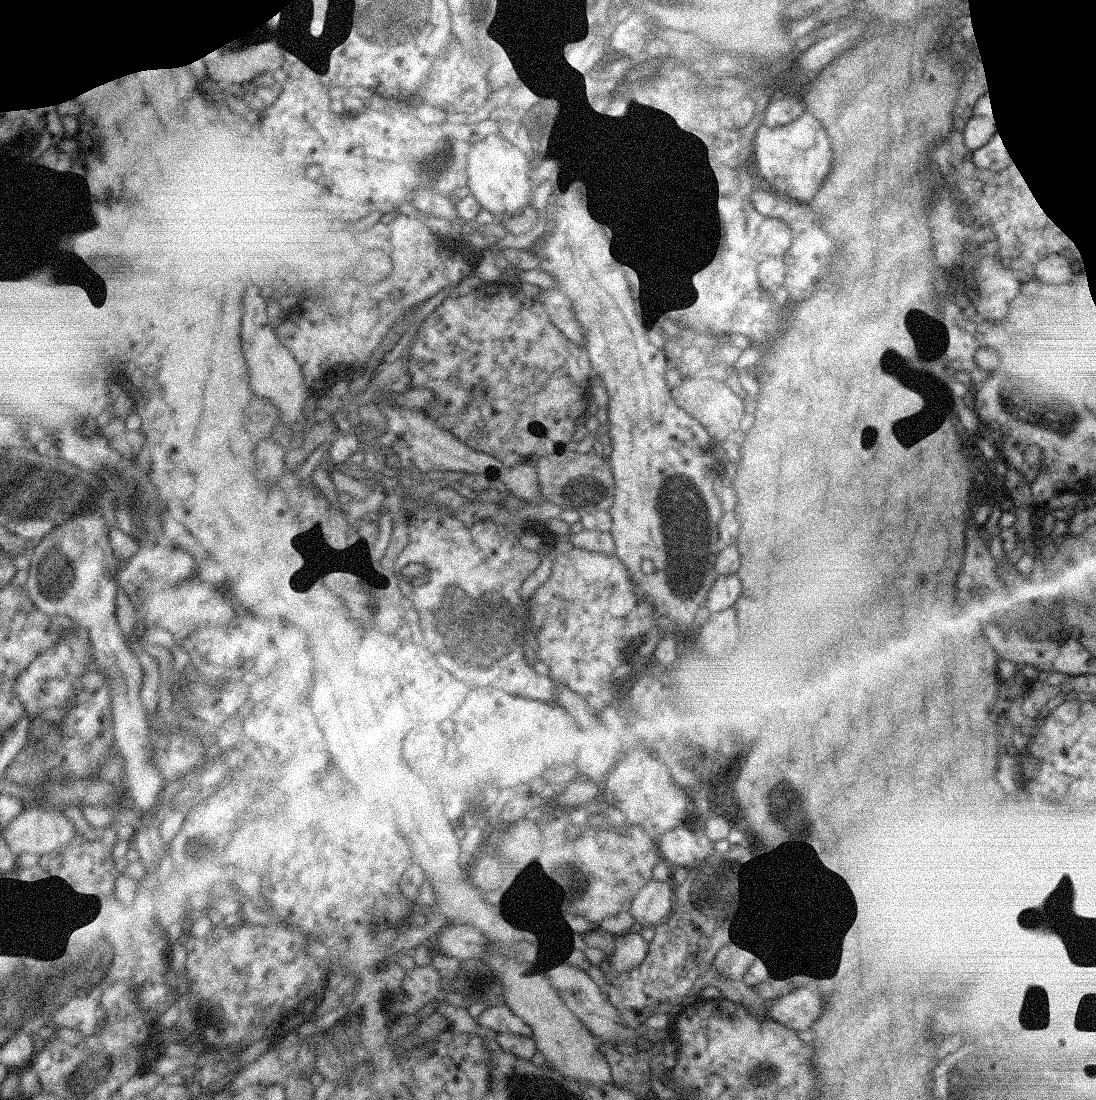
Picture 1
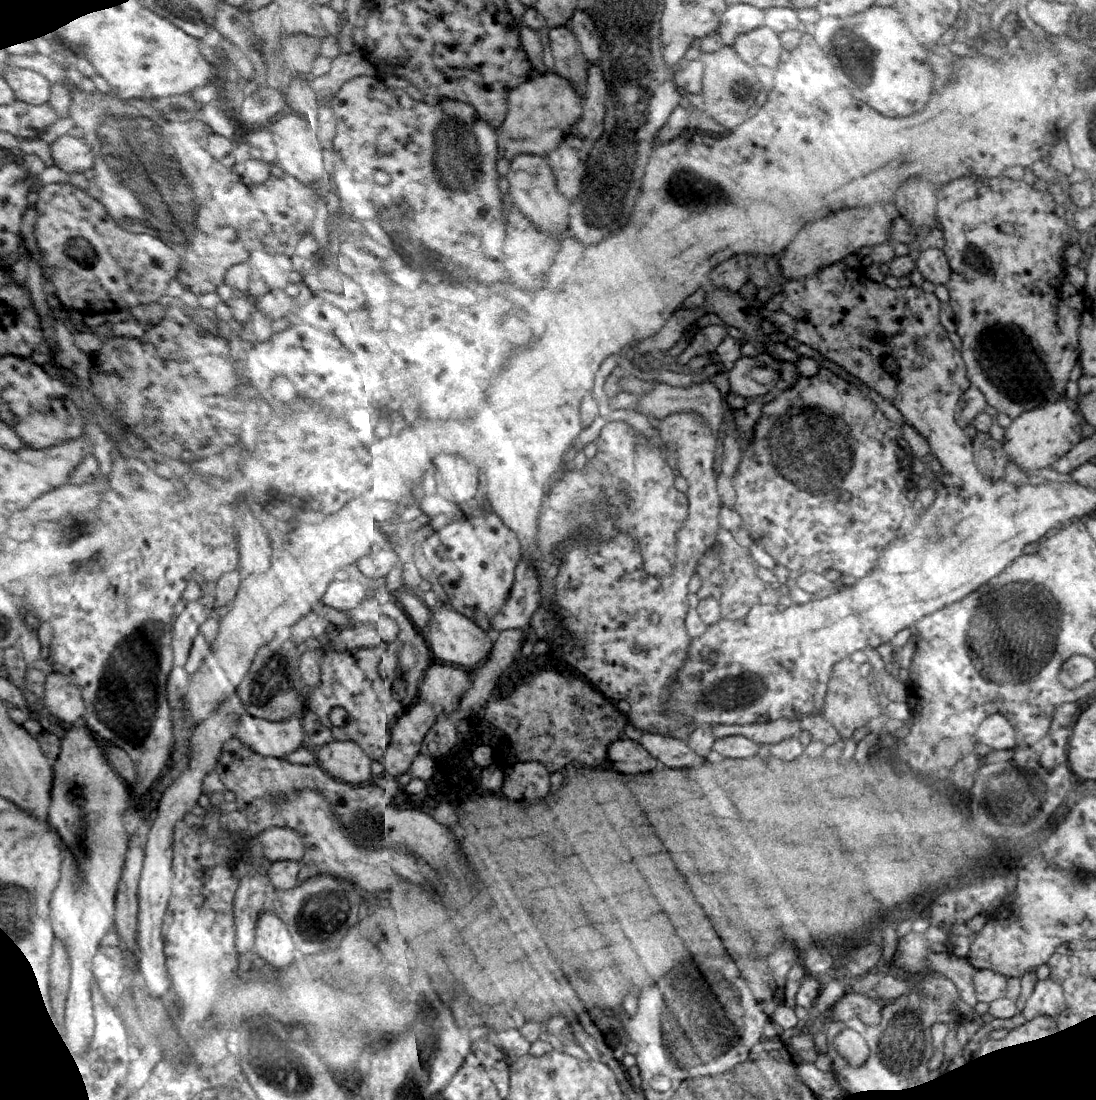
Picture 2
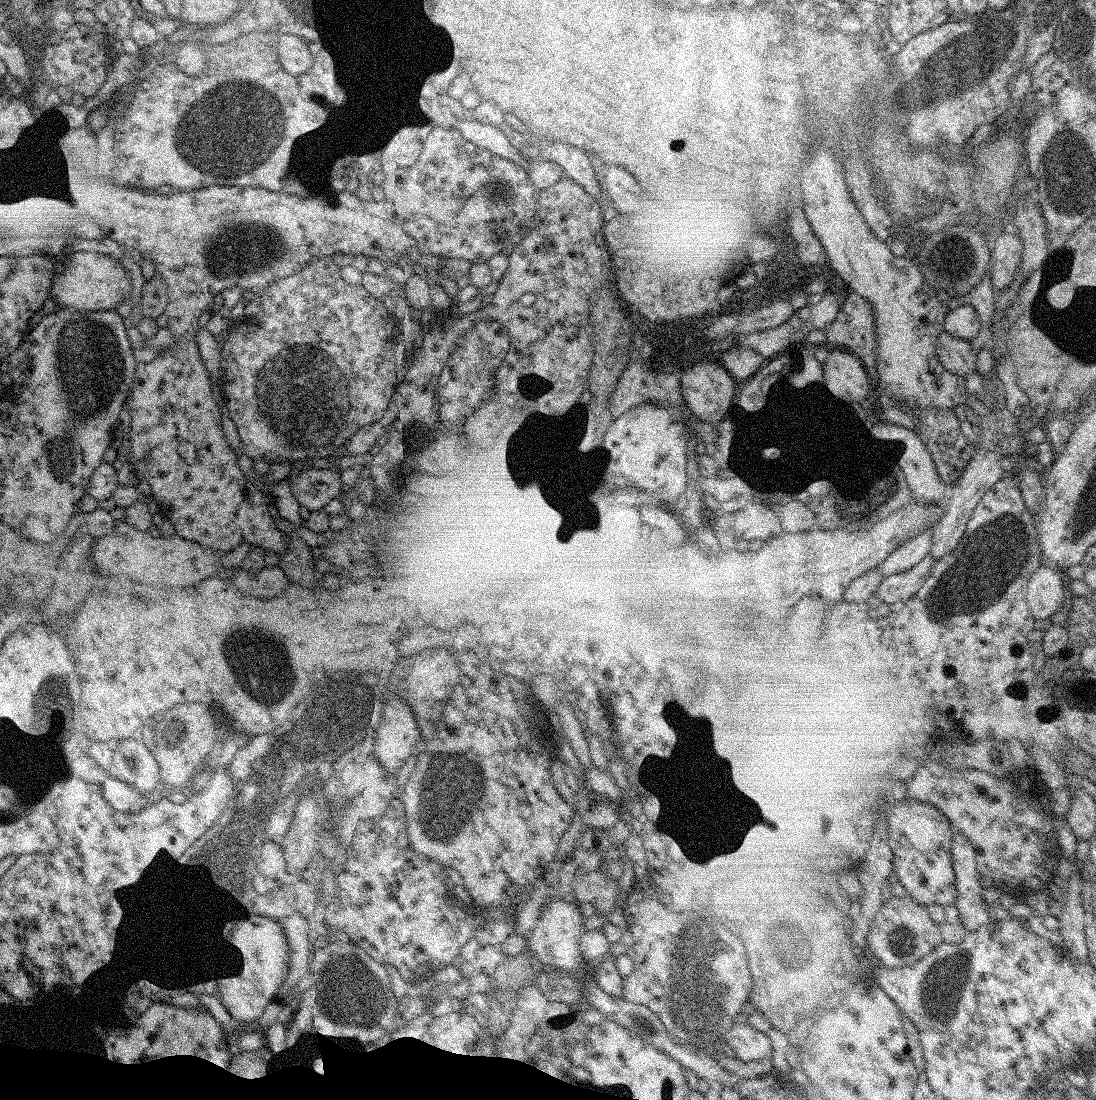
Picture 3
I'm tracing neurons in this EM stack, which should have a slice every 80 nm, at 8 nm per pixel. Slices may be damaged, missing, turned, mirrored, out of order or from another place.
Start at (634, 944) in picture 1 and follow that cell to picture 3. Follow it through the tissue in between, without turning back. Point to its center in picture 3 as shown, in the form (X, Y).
(925, 480)

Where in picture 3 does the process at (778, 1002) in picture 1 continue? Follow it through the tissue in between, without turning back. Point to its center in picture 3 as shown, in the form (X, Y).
(1006, 259)

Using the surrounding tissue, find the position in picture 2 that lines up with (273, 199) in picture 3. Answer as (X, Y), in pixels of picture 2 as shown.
(940, 597)

